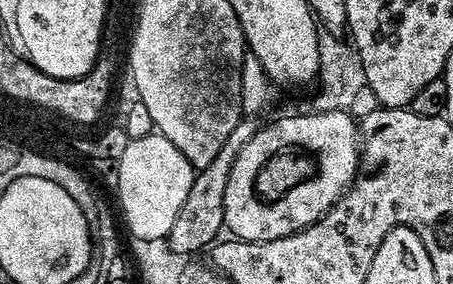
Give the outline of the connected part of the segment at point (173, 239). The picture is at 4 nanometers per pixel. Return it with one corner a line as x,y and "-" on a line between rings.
243,117
236,124
236,128
232,128
232,132
228,132
228,140
224,140
224,148
220,148
220,152
216,152
216,156
205,168
195,173
194,183
188,192
188,200
184,200
184,204
176,216
176,224
172,224
168,235
168,246
174,254
178,256
194,254
201,246
209,247
221,235
218,233
223,233
224,188
228,184
228,176
232,172
234,158
240,154
240,148
244,148
244,144
259,128
260,122
257,117

